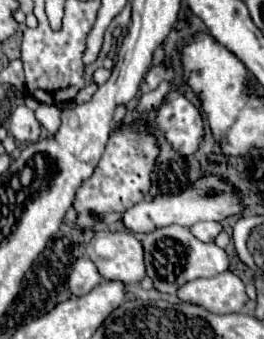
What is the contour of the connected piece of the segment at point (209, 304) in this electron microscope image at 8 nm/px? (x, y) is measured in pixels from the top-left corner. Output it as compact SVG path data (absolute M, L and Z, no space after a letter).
M223 271L211 279L189 281L177 291L177 297L219 315L239 313L247 303L245 285L231 271Z

